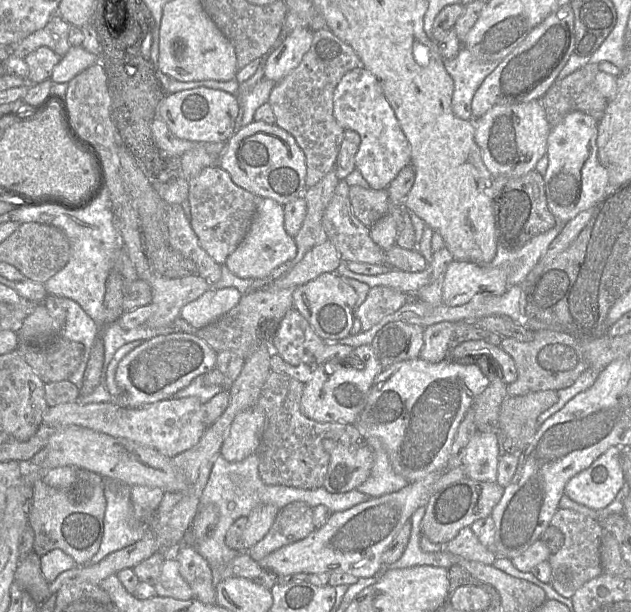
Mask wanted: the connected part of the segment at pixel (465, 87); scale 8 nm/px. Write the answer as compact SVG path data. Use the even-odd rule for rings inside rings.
M465 47L458 54L444 60L445 69L453 79L452 111L460 119L472 120L471 104L474 94L484 79L497 67L499 62L477 60Z

